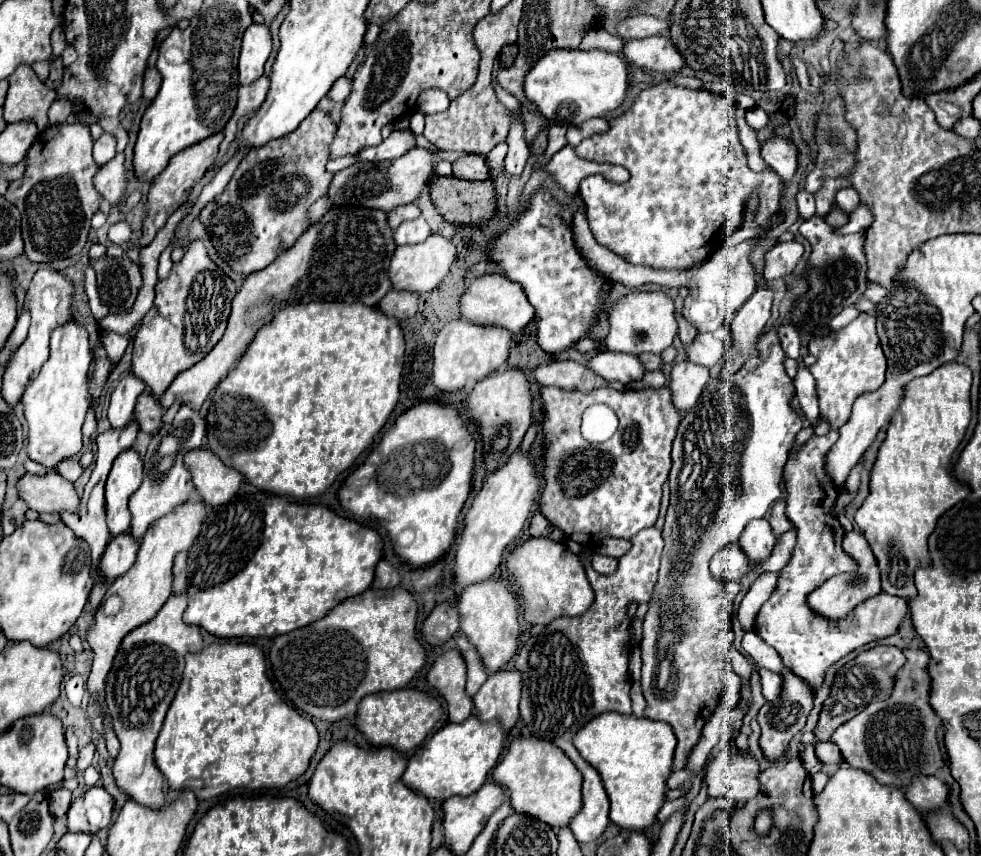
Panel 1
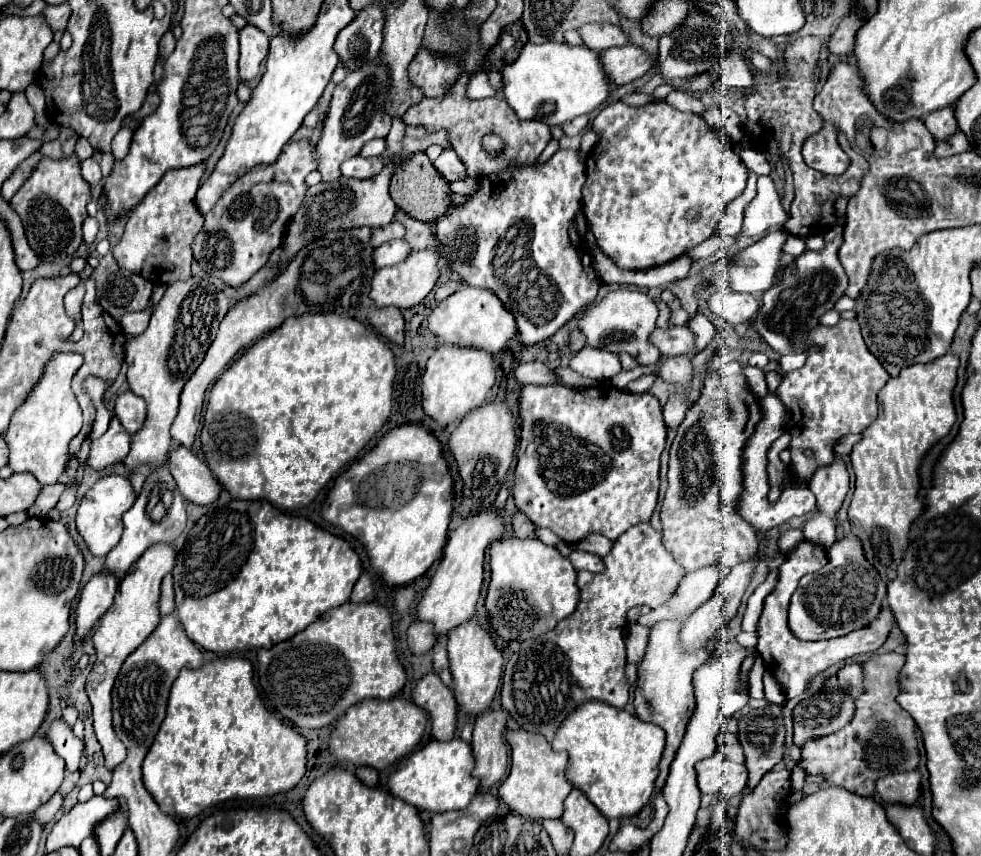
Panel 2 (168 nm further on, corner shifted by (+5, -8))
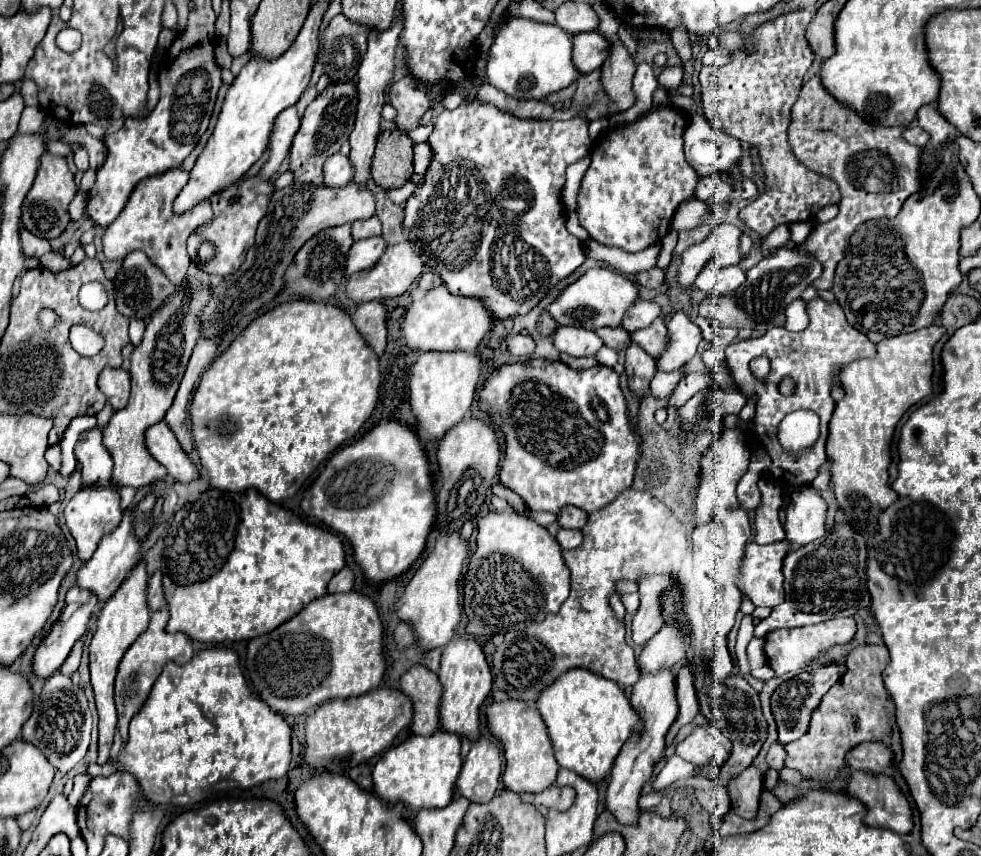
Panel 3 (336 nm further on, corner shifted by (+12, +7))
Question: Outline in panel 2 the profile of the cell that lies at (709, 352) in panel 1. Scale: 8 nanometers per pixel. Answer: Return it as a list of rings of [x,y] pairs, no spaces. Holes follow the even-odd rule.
[[[655,328],[651,342],[661,350],[665,356],[695,356],[695,334],[687,328],[669,328],[659,330]]]

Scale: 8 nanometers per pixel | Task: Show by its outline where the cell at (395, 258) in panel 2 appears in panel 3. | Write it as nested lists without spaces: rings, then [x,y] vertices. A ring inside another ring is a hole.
[[[370,237],[370,239],[360,239],[352,245],[352,249],[348,251],[348,263],[346,263],[346,277],[350,277],[352,273],[370,269],[380,255],[384,253],[386,243],[382,237]]]

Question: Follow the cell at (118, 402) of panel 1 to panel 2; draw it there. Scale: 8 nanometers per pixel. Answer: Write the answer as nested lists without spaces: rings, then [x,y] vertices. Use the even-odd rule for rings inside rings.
[[[113,416],[107,432],[91,442],[89,464],[95,470],[103,470],[105,466],[123,460],[129,452],[129,444],[131,444],[131,434],[123,432],[117,416]]]

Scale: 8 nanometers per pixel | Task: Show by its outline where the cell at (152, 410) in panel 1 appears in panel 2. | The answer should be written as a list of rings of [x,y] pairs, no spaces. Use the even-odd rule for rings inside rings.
[[[127,390],[125,394],[121,394],[117,398],[115,414],[117,414],[119,422],[123,424],[123,428],[129,434],[135,434],[145,424],[145,416],[147,416],[145,402],[139,396],[135,396],[131,390]]]

